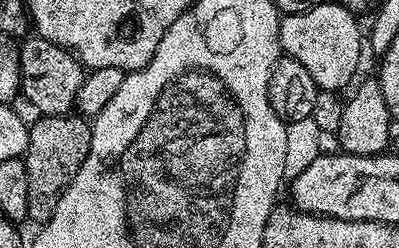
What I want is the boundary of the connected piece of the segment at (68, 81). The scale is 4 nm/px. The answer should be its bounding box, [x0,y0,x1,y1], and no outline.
[19,34,85,116]

